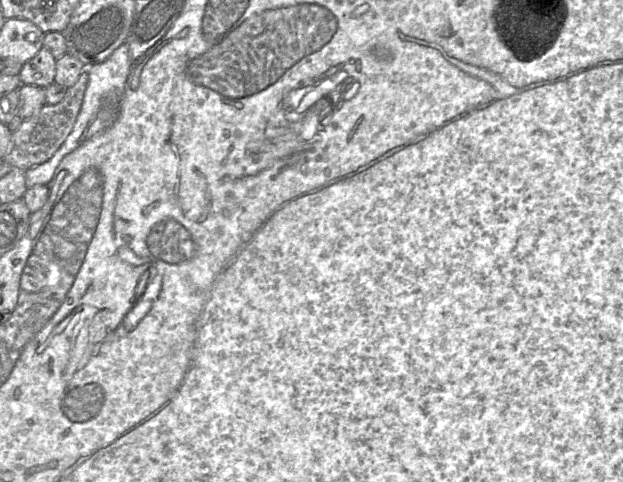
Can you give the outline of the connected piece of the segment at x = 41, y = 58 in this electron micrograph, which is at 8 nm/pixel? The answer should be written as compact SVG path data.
M41 50L29 61L23 64L19 73L21 84L47 87L55 83L56 60L49 50Z

